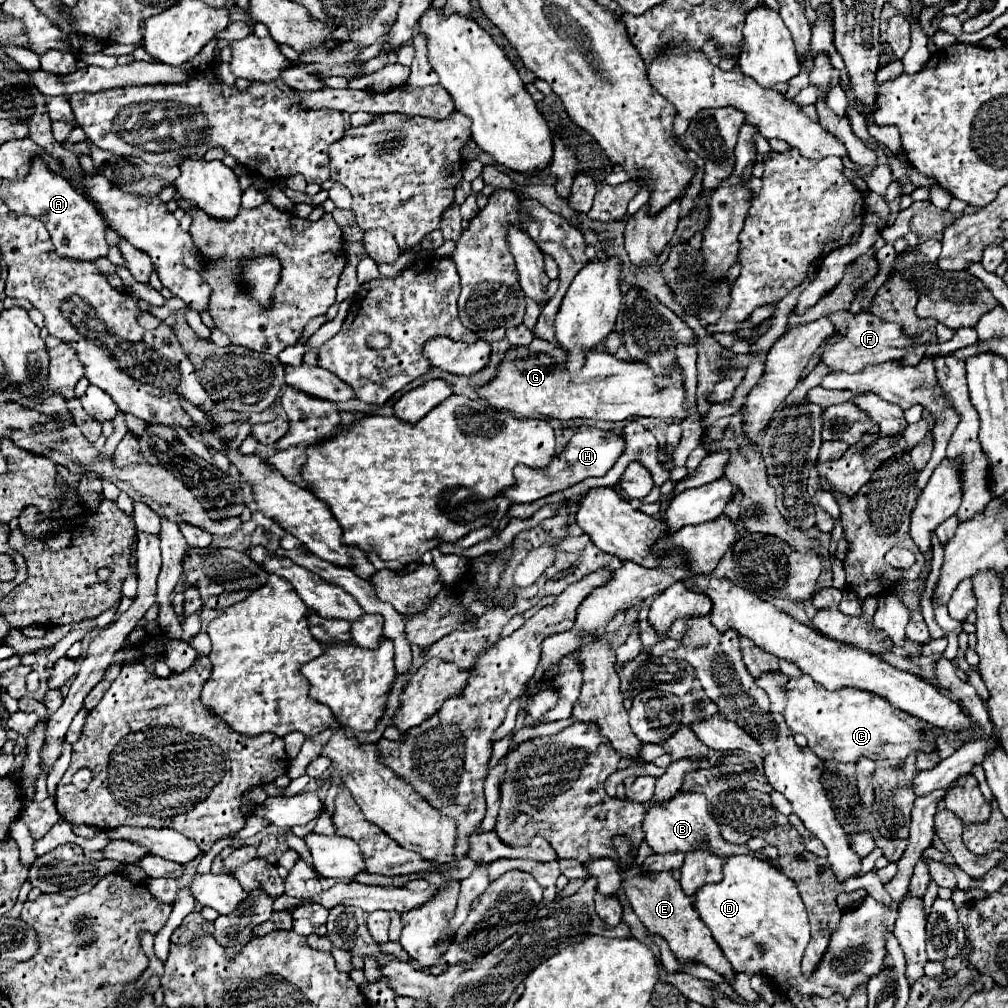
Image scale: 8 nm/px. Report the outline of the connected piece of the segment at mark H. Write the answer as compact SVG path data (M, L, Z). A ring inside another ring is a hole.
M587 427L571 437L567 449L561 455L557 455L555 461L551 461L547 469L531 469L525 465L517 465L515 467L515 479L517 479L515 489L509 489L505 497L515 503L533 503L555 491L563 491L587 477L603 477L615 465L615 461L623 455L623 451L625 451L625 439L621 433Z

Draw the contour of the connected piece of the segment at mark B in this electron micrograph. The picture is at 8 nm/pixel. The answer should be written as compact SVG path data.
M677 793L677 797L673 797L669 803L663 803L663 805L649 803L647 817L643 821L643 831L645 831L645 841L649 843L653 853L659 853L659 855L677 853L677 851L689 853L693 849L701 849L703 843L707 843L707 851L721 857L721 859L729 859L733 855L747 855L749 853L753 857L761 857L761 859L769 861L771 865L777 865L769 857L763 857L755 851L751 851L747 845L727 843L719 833L719 825L711 815L711 809L707 805L705 795L701 795L701 793Z

